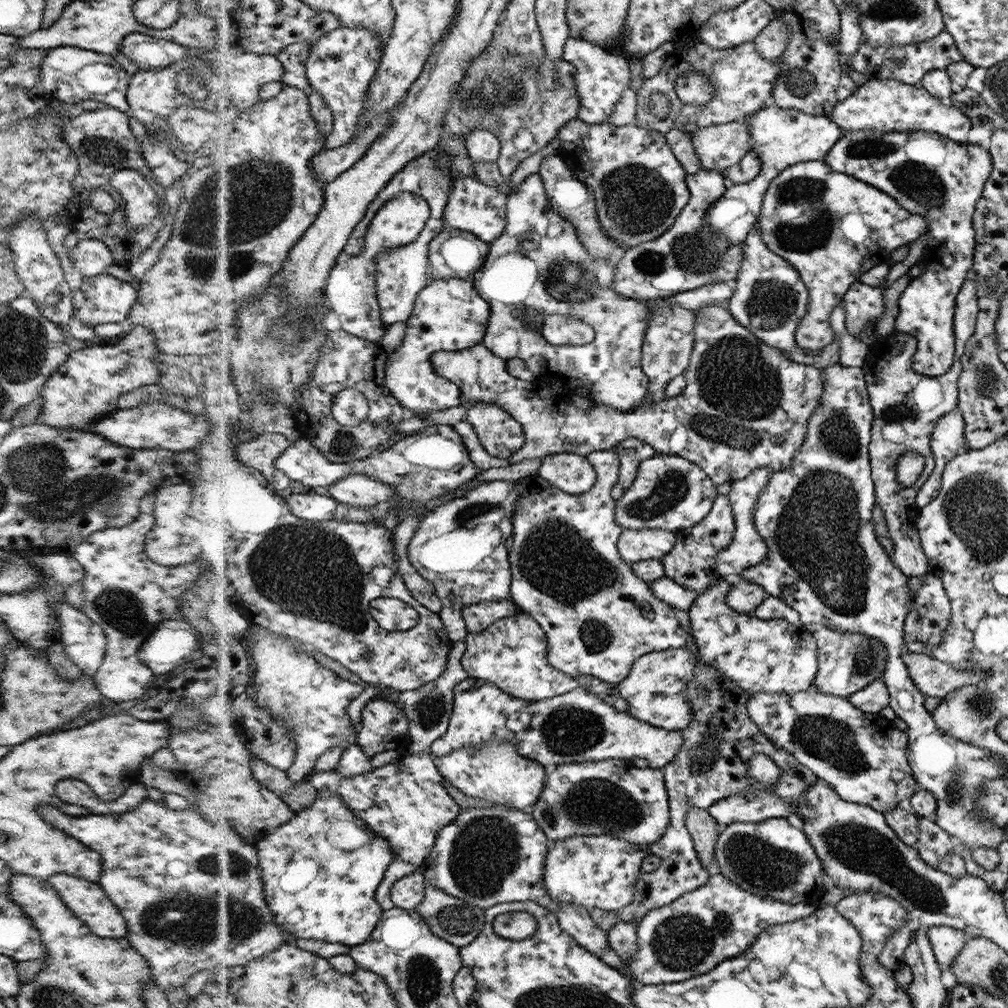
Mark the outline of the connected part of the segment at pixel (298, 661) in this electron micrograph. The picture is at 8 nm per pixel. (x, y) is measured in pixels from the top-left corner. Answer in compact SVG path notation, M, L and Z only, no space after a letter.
M259 623L238 624L254 662L253 676L256 676L253 677L252 687L259 690L259 703L277 715L284 715L287 727L297 740L297 757L289 770L290 779L297 784L306 782L310 774L314 774L324 753L357 744L362 724L355 724L348 710L364 694L367 686L344 680L306 651L298 652L296 649L295 652L291 636L274 632Z

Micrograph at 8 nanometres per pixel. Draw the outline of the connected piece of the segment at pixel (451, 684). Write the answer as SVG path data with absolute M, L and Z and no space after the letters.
M466 641L454 642L450 653L450 664L446 672L437 681L429 682L428 685L421 686L416 690L397 693L396 698L401 704L404 704L402 708L411 720L410 738L412 744L407 753L432 752L434 743L449 731L455 711L456 687L462 681L470 678L463 663L464 656L466 656Z

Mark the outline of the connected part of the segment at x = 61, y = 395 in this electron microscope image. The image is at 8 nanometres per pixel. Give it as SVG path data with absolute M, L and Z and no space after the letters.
M144 326L132 327L128 334L122 334L113 341L102 341L91 347L85 346L83 349L71 351L66 362L50 374L40 391L42 408L38 422L54 428L88 431L91 422L96 422L97 418L102 418L117 409L118 398L121 394L157 382L160 378L157 361L159 353L152 331Z

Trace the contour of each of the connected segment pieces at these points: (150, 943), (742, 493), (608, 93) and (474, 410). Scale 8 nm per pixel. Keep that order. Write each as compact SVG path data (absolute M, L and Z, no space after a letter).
M150 798L144 800L135 810L125 814L90 814L84 817L70 817L54 805L40 805L37 811L38 816L42 820L48 821L56 830L64 831L64 834L76 838L79 842L82 842L82 845L100 854L102 857L102 872L98 883L127 922L129 931L126 937L130 944L148 961L151 977L160 989L164 988L166 990L170 986L184 986L194 973L202 969L208 968L217 974L229 967L246 966L249 962L257 961L260 957L265 957L268 953L275 953L284 945L294 942L293 936L281 929L277 922L277 916L269 905L264 873L261 869L261 852L259 852L258 846L256 846L256 843L243 838L238 830L233 828L233 825L229 823L218 825L210 822L204 819L200 813L194 811L192 807L182 811L174 811L166 807L164 801L156 803Z
M763 466L761 469L754 469L748 477L731 483L728 497L736 518L736 532L733 534L730 544L721 553L718 553L717 574L719 576L733 579L740 575L743 570L760 565L762 561L768 558L768 543L757 530L755 513L757 501L760 500L760 490L764 490L764 486L770 480L773 471L771 466Z
M570 36L565 42L565 50L562 60L573 64L575 68L575 89L580 108L577 118L591 125L606 123L610 118L616 102L620 100L622 93L628 90L630 84L630 65L626 56L610 54L602 46L588 42L586 39L578 39Z
M474 402L467 405L467 418L477 437L488 454L496 458L508 458L520 449L525 442L521 423L516 422L501 406L492 402Z

